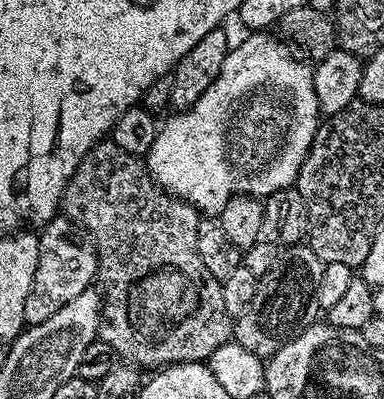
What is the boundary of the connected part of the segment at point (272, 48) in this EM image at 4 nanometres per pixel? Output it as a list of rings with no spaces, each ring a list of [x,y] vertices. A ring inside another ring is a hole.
[[[252,32],[245,42],[237,46],[235,43],[214,84],[198,96],[193,106],[173,113],[173,118],[157,129],[154,144],[148,149],[146,165],[153,181],[166,193],[190,203],[201,215],[219,215],[229,200],[237,196],[263,200],[274,192],[289,189],[320,127],[322,113],[315,94],[313,67],[303,66],[279,37],[270,35]]]

